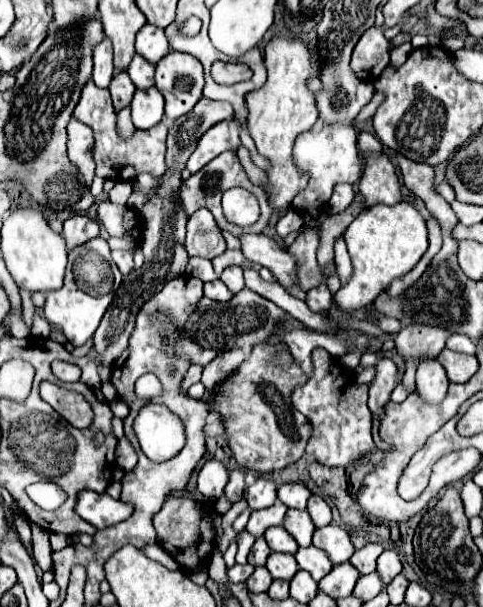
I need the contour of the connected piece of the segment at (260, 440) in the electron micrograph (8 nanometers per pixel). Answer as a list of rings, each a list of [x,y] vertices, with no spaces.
[[[255,346],[239,370],[207,398],[209,408],[225,416],[227,442],[237,464],[259,474],[281,470],[287,464],[297,462],[311,438],[311,424],[307,428],[307,418],[291,408],[291,392],[295,386],[305,384],[307,376],[295,362],[291,368],[275,366],[271,362],[275,352],[275,346]]]

